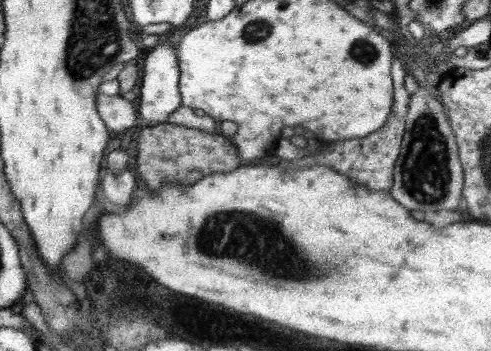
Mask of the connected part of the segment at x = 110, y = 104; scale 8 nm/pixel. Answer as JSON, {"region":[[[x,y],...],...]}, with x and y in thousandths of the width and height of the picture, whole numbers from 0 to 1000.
{"region":[[[198,265],[196,313],[232,387],[265,376],[281,342],[273,296],[244,268],[220,274]]]}

